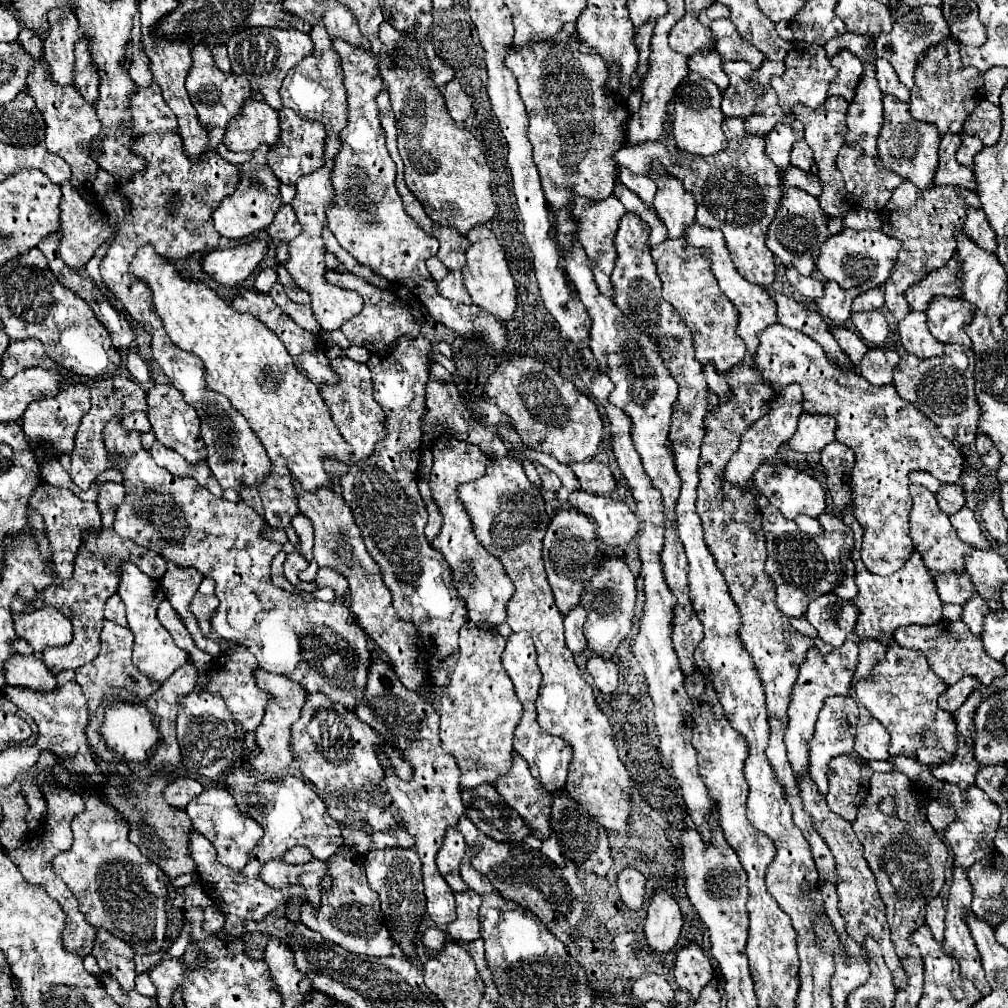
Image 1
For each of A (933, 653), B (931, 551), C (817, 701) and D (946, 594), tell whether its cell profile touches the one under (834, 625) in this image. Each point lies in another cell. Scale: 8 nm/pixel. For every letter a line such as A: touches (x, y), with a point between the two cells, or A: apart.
A: apart
B: apart
C: touches (844, 640)
D: apart

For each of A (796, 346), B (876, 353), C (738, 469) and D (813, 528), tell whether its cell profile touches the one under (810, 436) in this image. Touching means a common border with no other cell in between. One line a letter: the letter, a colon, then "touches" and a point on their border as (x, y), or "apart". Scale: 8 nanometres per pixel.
A: touches (825, 414)
B: apart
C: touches (796, 428)
D: apart

